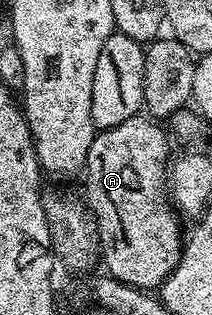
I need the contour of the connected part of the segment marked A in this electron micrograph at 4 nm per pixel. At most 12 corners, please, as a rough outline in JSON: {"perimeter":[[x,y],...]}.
{"perimeter":[[137,115],[83,170],[107,276],[156,291],[180,262],[169,134]]}

